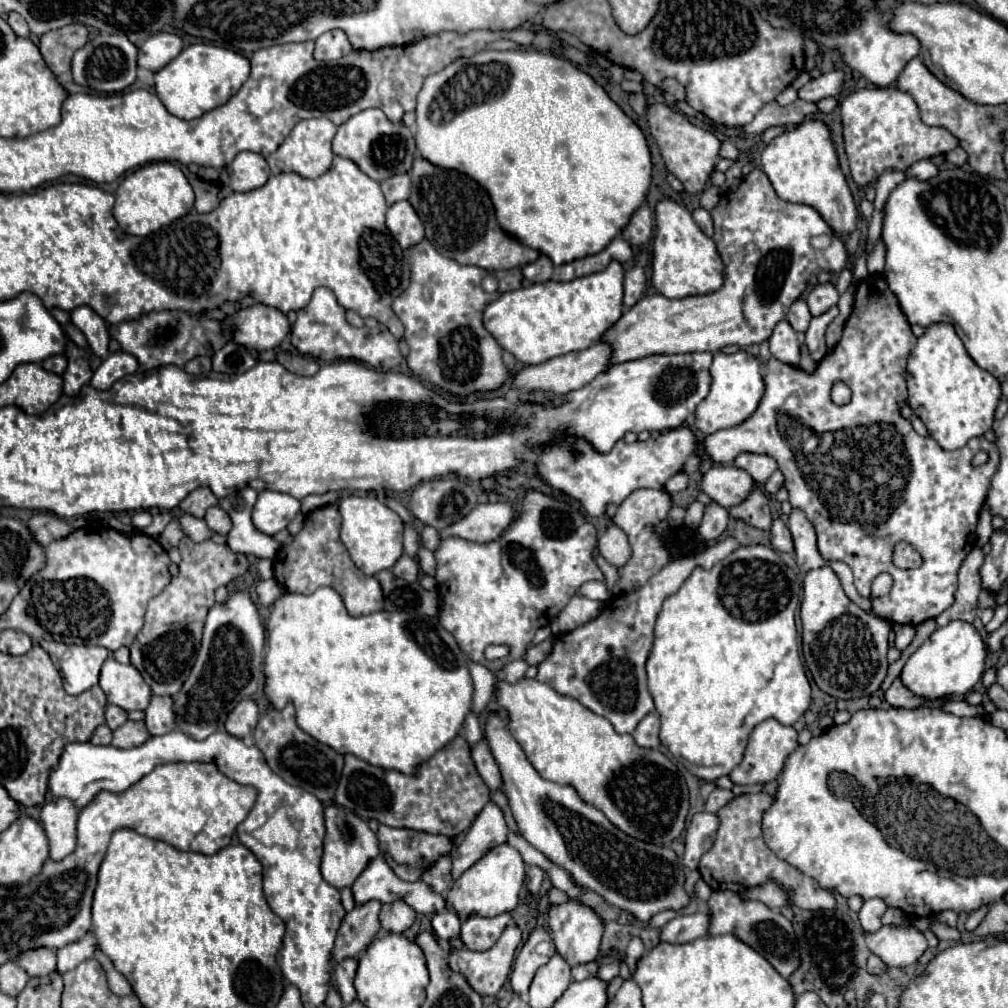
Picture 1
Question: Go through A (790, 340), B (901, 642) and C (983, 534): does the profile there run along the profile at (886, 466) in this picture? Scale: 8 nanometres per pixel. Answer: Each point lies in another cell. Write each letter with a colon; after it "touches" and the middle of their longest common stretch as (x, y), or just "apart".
A: touches (782, 361)
B: touches (903, 623)
C: touches (977, 524)

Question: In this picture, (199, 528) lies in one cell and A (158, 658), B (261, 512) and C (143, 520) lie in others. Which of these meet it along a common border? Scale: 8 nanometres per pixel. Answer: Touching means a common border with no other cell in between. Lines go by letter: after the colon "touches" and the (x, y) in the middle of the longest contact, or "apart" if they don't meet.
A: touches (195, 540)
B: apart
C: apart

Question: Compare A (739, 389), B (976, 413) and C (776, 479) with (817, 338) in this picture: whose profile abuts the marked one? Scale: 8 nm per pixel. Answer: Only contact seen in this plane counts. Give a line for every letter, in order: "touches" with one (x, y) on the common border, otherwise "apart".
A: apart
B: apart
C: apart

